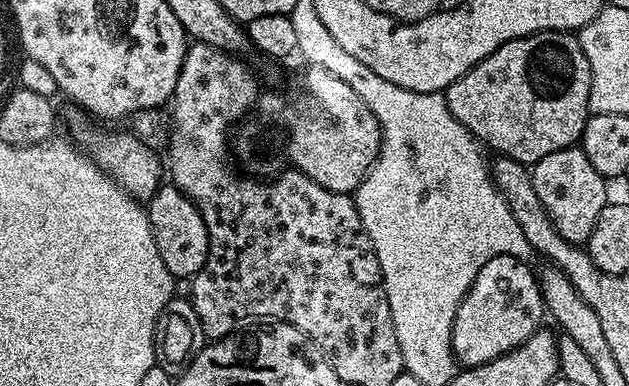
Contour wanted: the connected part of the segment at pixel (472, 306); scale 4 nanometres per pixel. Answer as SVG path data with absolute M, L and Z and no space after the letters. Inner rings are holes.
M493 256L481 272L477 272L477 280L469 288L469 292L461 300L457 308L457 316L453 320L451 329L451 347L455 353L456 363L460 367L470 368L489 364L501 356L505 356L513 348L517 348L533 332L540 329L542 318L545 318L545 307L543 305L543 294L539 291L539 280L536 271L527 267L528 263L521 258L513 256Z

